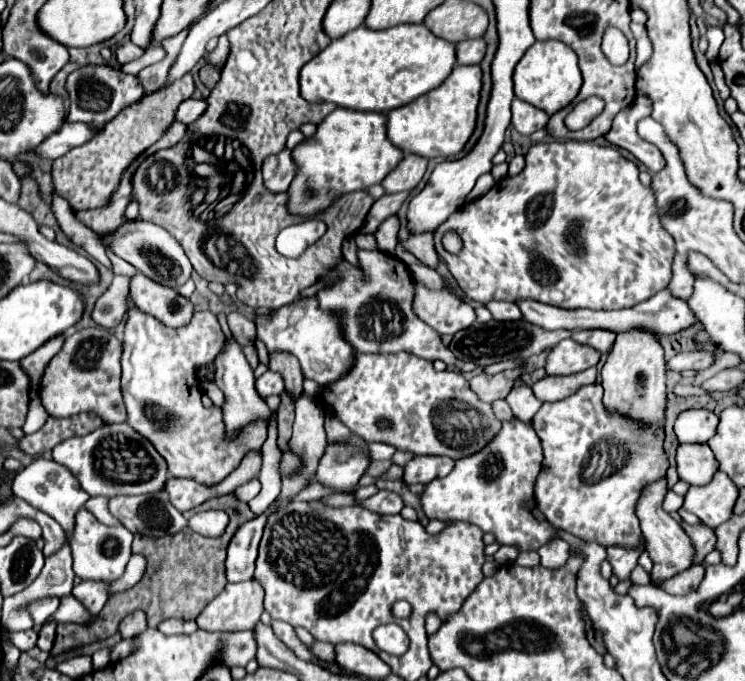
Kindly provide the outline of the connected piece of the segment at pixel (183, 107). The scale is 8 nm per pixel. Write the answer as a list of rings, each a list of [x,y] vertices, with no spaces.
[[[188,98],[188,100],[184,100],[184,102],[178,106],[178,110],[176,110],[176,120],[182,122],[182,124],[192,124],[204,110],[206,110],[206,102],[204,102],[204,100]]]

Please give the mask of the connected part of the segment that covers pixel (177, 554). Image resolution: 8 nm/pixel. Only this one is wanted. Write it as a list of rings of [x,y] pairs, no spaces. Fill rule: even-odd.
[[[224,494],[212,500],[206,500],[204,504],[192,508],[186,512],[186,518],[194,516],[196,512],[202,510],[224,510],[230,516],[228,528],[222,536],[218,538],[206,538],[206,536],[196,536],[190,528],[184,528],[176,534],[166,534],[160,538],[154,536],[144,536],[144,534],[134,534],[132,542],[132,552],[142,554],[146,558],[146,572],[140,578],[138,584],[124,592],[116,592],[116,596],[110,596],[106,606],[102,608],[100,616],[90,624],[90,626],[80,626],[80,624],[58,624],[56,640],[50,650],[50,656],[62,654],[66,650],[92,644],[96,640],[106,640],[112,634],[116,634],[120,620],[134,612],[136,608],[144,610],[148,616],[148,626],[156,626],[160,620],[166,618],[182,618],[182,620],[194,620],[226,586],[226,576],[224,576],[224,560],[226,560],[226,548],[236,534],[236,530],[252,520],[256,514],[248,508],[248,504],[240,502],[234,494]]]

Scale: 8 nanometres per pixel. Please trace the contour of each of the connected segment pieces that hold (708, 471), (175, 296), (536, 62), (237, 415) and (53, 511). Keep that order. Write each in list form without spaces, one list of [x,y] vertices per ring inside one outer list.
[[[680,444],[676,450],[676,468],[680,480],[704,486],[718,470],[718,462],[708,444]]]
[[[136,274],[130,282],[130,292],[136,306],[160,320],[170,328],[180,328],[192,320],[194,306],[188,298],[180,296],[176,290],[162,286],[144,274]]]
[[[558,40],[534,42],[514,70],[516,98],[544,110],[550,116],[556,114],[560,108],[568,106],[578,96],[580,88],[582,88],[582,76],[580,76],[576,52],[572,52],[572,48],[568,48],[564,42]]]
[[[226,338],[222,352],[214,358],[214,366],[216,366],[216,386],[226,394],[226,404],[222,406],[224,410],[224,424],[226,424],[226,432],[228,436],[234,436],[242,426],[246,426],[248,422],[256,420],[256,418],[270,418],[272,410],[264,404],[264,400],[260,398],[260,394],[254,388],[254,376],[252,376],[252,368],[242,352],[242,346],[236,342],[236,338]]]
[[[34,458],[28,466],[24,466],[12,484],[12,492],[16,492],[16,496],[20,496],[22,500],[28,500],[28,504],[32,504],[34,508],[40,508],[42,512],[46,512],[48,516],[52,516],[64,530],[66,534],[72,534],[74,530],[74,516],[76,512],[84,506],[84,502],[90,498],[82,488],[80,482],[72,476],[72,472],[68,468],[64,468],[62,464],[48,460],[48,458]]]

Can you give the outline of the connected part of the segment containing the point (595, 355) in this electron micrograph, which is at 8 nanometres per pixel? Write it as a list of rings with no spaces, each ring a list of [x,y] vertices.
[[[568,338],[548,352],[544,368],[546,374],[550,376],[566,376],[596,366],[598,360],[600,360],[600,352],[588,346],[580,346],[572,338]]]

